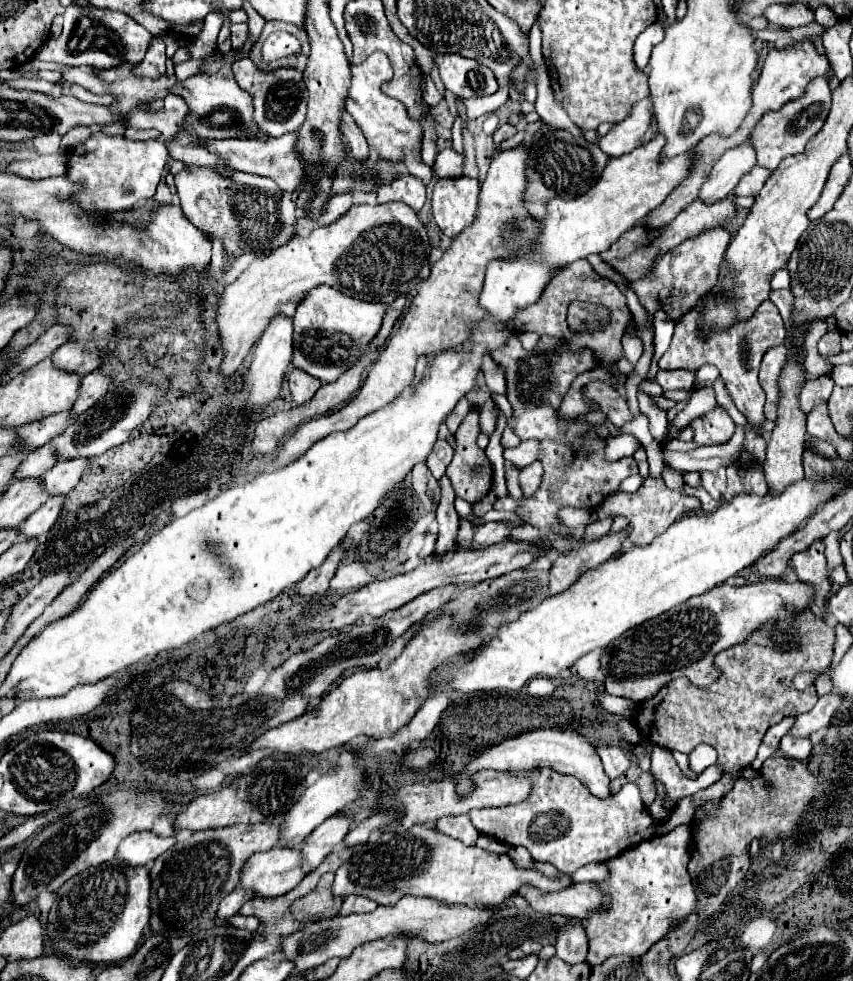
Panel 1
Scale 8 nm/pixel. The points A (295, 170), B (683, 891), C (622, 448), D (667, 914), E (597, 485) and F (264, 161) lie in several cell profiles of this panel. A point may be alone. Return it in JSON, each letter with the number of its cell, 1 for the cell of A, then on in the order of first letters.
{"A":1,"B":2,"C":3,"D":2,"E":4,"F":1}

